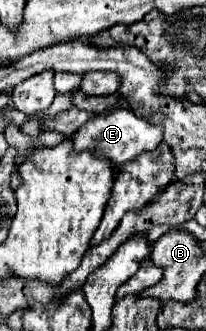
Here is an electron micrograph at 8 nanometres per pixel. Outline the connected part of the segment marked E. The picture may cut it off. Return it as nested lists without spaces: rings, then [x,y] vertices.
[[[115,108],[107,114],[99,114],[89,118],[83,124],[83,130],[75,134],[75,150],[91,150],[97,156],[107,156],[113,164],[125,164],[137,158],[139,154],[155,150],[163,138],[163,128],[159,124],[153,124],[145,118],[139,118],[133,114],[133,110],[127,108]]]

